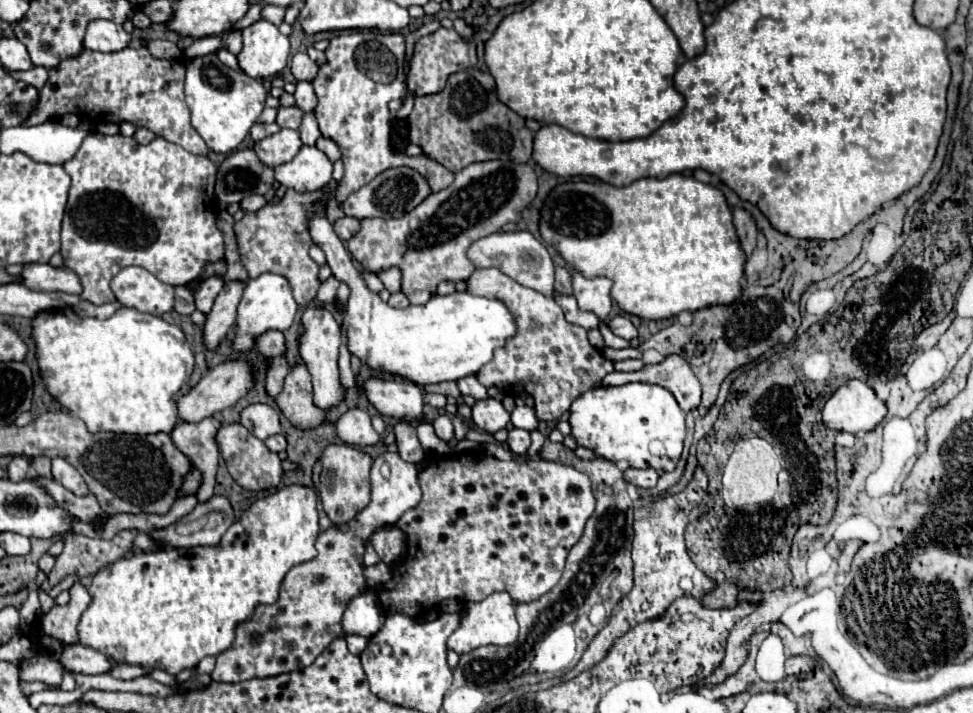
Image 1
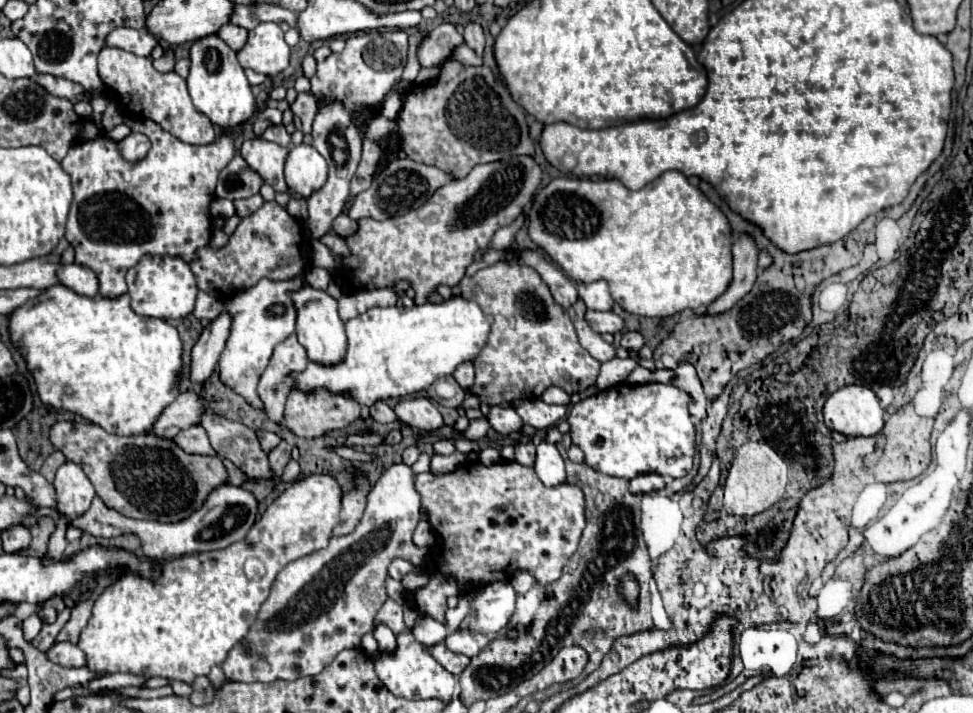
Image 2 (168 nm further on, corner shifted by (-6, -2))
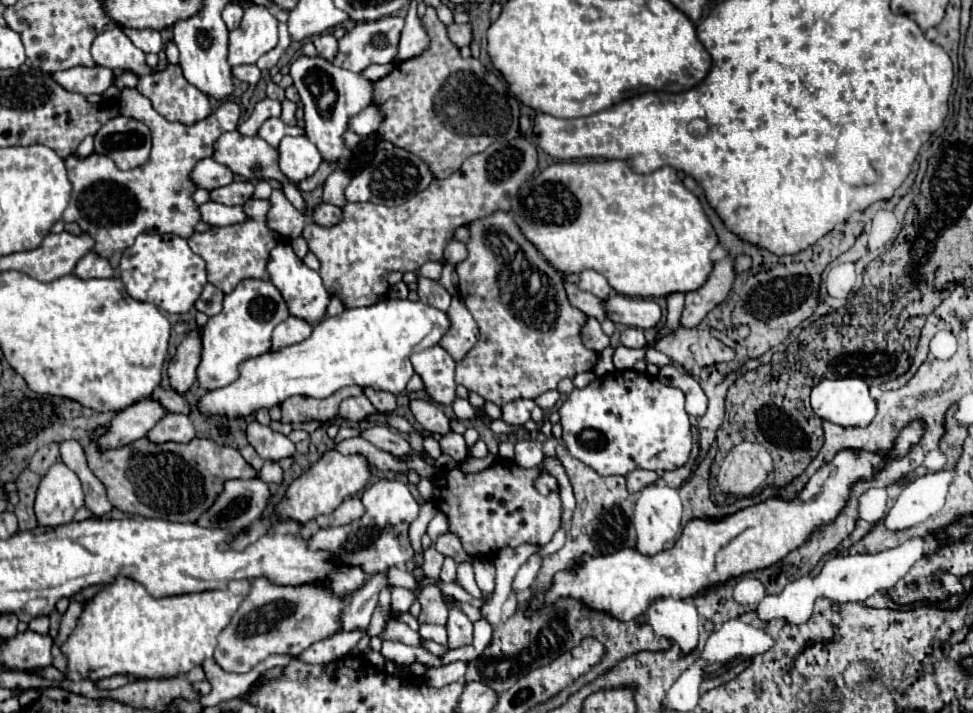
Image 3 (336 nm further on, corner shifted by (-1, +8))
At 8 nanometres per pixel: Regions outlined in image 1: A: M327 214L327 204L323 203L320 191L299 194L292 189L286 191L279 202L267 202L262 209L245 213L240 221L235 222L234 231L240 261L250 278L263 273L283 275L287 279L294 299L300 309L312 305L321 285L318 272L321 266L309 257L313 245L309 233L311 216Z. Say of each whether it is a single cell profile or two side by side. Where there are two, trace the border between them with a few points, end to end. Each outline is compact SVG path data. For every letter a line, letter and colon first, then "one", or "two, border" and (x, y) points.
A: one

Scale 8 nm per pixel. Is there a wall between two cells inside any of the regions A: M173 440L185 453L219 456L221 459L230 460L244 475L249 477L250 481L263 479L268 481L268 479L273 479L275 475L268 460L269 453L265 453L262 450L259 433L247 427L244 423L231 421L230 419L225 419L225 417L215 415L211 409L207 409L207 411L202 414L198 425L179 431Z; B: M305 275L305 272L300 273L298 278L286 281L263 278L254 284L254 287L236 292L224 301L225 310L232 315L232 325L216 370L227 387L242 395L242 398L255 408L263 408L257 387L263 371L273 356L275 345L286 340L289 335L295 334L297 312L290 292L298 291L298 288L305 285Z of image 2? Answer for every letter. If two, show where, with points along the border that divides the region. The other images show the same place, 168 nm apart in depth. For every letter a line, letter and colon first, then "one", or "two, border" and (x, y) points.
A: two, border (198, 424), (205, 430), (210, 446), (217, 455)
B: one

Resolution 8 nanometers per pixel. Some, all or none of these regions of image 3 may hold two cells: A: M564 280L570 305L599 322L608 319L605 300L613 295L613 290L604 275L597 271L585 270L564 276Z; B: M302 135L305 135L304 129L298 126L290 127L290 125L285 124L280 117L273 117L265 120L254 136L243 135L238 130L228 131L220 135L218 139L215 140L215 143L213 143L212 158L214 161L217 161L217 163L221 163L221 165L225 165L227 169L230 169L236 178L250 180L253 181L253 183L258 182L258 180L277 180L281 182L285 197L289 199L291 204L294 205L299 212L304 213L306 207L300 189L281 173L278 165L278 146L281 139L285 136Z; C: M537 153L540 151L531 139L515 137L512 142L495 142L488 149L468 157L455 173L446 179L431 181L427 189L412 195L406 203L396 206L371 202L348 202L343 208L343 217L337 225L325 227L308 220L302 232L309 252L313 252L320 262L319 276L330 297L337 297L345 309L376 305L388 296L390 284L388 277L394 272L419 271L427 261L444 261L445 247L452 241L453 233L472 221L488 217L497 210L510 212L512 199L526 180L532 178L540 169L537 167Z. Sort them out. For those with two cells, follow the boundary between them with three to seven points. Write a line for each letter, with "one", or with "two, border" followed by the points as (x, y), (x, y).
A: two, border (566, 282), (576, 284), (587, 292), (605, 299)
B: two, border (255, 134), (266, 140), (277, 148)
C: one

